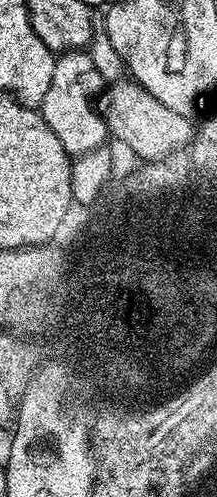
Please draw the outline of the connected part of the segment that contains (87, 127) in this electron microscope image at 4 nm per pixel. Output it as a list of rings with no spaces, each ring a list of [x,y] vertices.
[[[63,52],[56,57],[53,70],[53,84],[49,92],[45,92],[37,109],[43,115],[45,124],[61,140],[61,148],[65,148],[68,156],[80,156],[94,150],[104,149],[108,141],[107,122],[97,109],[97,99],[104,93],[105,83],[101,72],[93,68],[93,60],[87,52]]]

